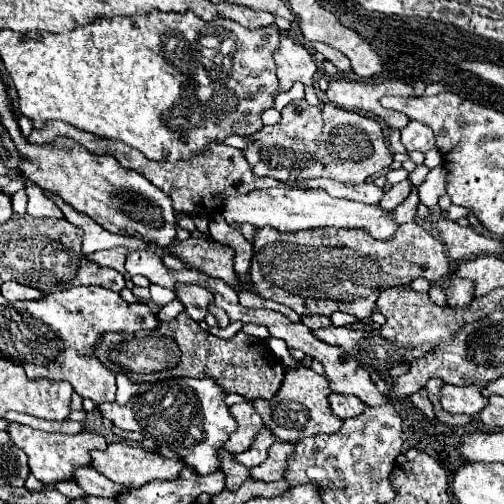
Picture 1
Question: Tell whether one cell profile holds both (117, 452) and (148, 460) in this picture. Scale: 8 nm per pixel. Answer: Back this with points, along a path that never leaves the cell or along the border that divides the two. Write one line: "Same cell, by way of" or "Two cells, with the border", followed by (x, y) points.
Same cell, by way of (141, 467)

